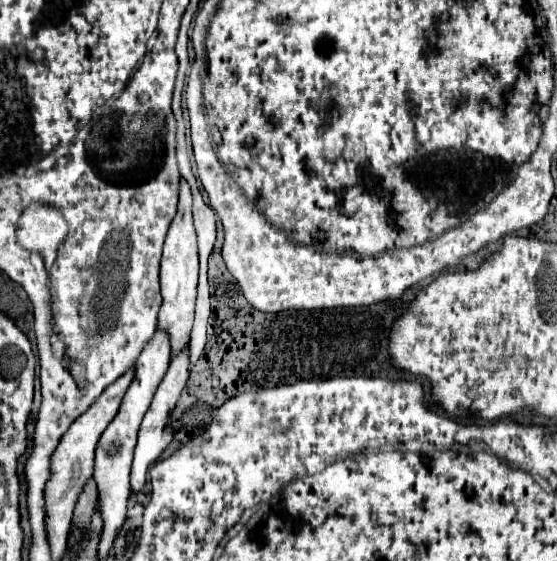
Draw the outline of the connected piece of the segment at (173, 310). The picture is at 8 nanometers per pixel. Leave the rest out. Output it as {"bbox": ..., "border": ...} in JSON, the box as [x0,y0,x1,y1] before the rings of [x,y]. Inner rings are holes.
{"bbox":[159,179,197,353],"border":[[[181,179],[179,183],[179,207],[177,215],[171,221],[165,245],[163,245],[163,259],[161,259],[161,295],[163,305],[159,311],[159,329],[171,335],[171,349],[177,353],[185,347],[191,335],[193,325],[193,309],[195,309],[195,295],[197,295],[197,237],[191,219],[191,189]]]}

